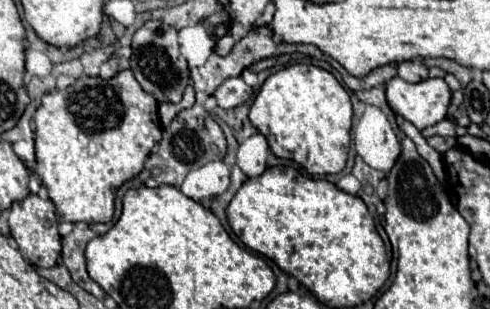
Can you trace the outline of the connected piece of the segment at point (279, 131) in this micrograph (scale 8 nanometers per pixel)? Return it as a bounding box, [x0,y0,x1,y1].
[249,65,351,175]

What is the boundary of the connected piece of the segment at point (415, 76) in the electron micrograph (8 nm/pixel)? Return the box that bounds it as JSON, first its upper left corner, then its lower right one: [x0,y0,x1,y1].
[397,61,427,83]

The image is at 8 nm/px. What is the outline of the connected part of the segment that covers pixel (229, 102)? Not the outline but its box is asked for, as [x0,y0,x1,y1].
[215,77,253,109]

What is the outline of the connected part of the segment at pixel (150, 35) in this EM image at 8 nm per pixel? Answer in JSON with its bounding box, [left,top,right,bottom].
[131,21,189,103]

